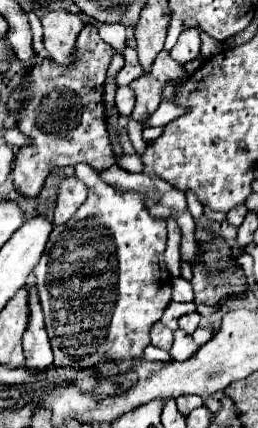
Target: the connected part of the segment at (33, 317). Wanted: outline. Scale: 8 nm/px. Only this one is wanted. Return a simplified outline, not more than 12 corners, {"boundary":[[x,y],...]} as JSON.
{"boundary":[[35,283],[27,285],[29,323],[23,333],[25,367],[53,363]]}

